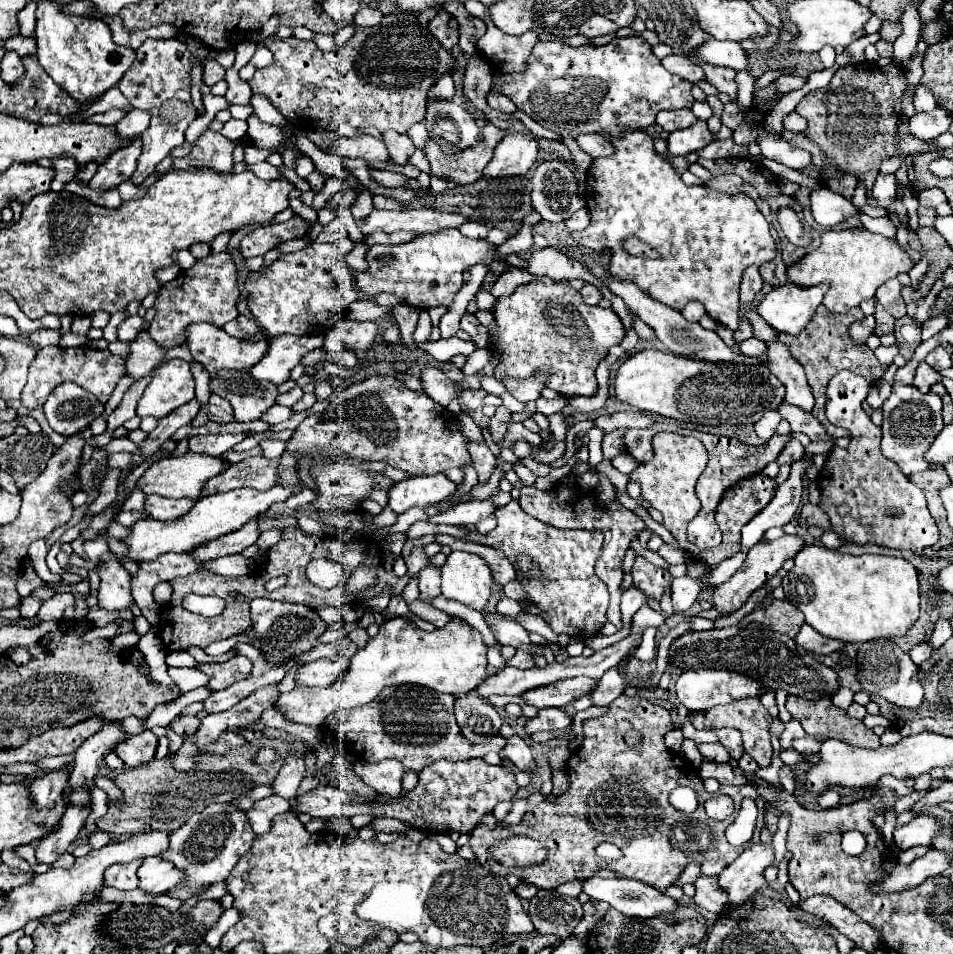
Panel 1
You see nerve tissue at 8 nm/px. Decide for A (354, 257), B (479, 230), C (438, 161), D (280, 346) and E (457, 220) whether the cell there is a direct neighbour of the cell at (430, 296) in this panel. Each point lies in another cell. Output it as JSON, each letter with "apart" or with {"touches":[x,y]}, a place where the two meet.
{"A":{"touches":[365,261]},"B":{"touches":[468,236]},"C":"apart","D":"apart","E":{"touches":[436,231]}}

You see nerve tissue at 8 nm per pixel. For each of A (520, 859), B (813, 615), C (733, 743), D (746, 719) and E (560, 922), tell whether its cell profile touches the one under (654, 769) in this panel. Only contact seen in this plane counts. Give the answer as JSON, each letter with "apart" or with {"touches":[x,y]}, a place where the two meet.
{"A":{"touches":[521,836]},"B":"apart","C":"apart","D":"apart","E":{"touches":[547,889]}}

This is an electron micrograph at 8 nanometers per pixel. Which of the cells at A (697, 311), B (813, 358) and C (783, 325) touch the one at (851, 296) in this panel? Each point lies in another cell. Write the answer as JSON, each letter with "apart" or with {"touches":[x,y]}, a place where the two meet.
{"A":"apart","B":{"touches":[839,312]},"C":{"touches":[813,285]}}

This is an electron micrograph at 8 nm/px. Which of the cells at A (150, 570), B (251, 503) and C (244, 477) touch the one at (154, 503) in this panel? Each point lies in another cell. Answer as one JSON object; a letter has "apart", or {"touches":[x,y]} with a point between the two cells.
{"A":"apart","B":{"touches":[174,517]},"C":"apart"}

